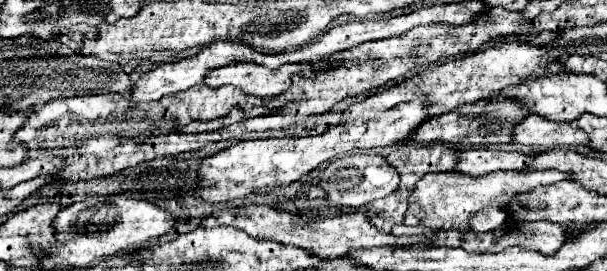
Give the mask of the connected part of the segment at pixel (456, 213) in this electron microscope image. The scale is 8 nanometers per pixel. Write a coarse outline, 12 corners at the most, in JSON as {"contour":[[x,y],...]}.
{"contour":[[561,172],[423,176],[407,226],[469,230],[469,218]]}

